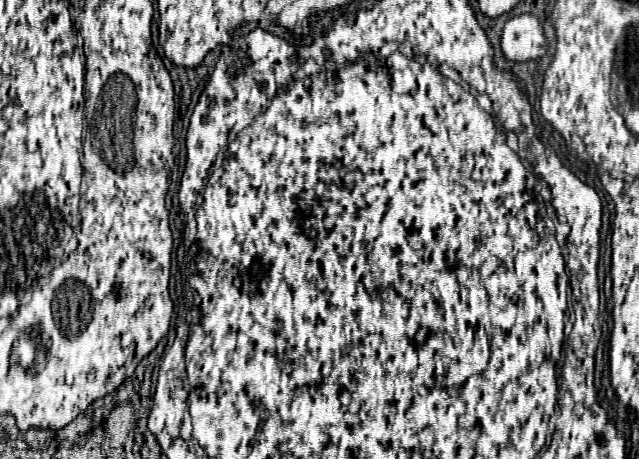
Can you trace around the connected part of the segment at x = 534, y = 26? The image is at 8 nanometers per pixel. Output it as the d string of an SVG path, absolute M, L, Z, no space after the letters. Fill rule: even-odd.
M518 15L506 21L500 35L500 49L508 61L530 61L542 57L544 33L534 15Z

